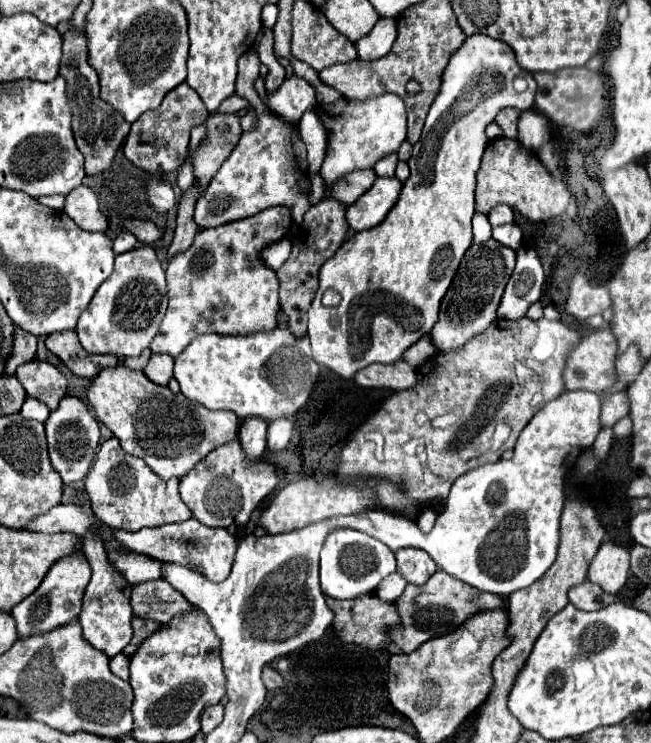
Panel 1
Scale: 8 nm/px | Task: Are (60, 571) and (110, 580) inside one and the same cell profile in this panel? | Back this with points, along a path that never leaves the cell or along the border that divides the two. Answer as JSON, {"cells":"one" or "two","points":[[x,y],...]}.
{"cells":"two","points":[[79,615],[80,609],[82,609],[84,593],[92,576],[89,562],[87,562],[85,555],[80,549]]}

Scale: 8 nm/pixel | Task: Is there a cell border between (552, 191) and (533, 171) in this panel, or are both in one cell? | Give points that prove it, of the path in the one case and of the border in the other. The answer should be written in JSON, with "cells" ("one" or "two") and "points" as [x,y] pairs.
{"cells":"one","points":[[543,184]]}

